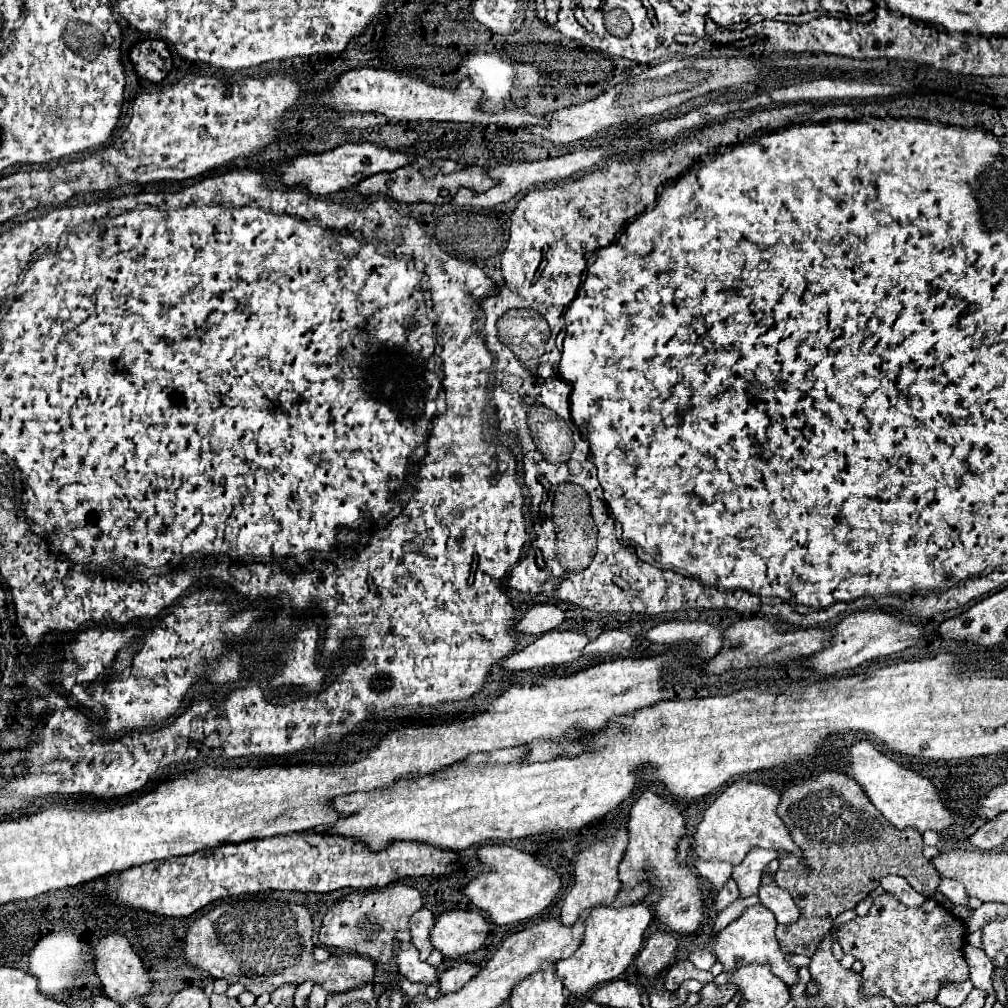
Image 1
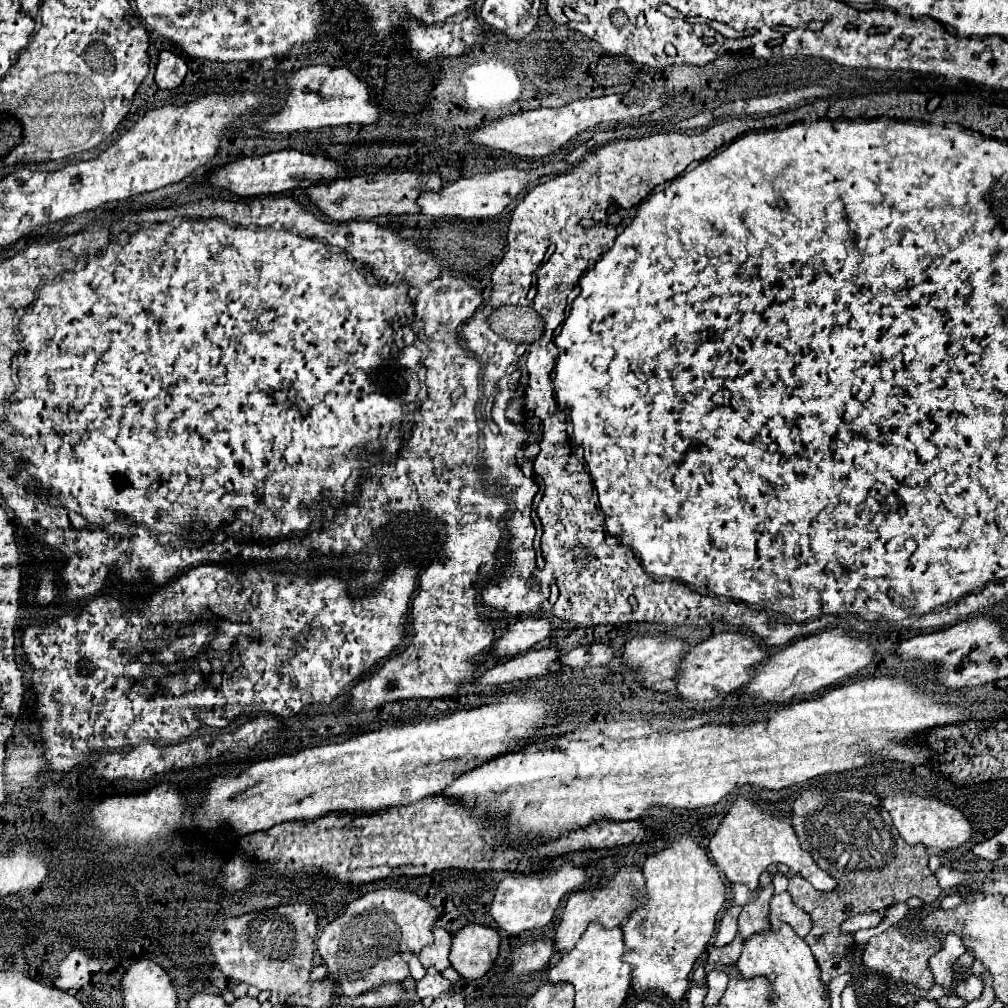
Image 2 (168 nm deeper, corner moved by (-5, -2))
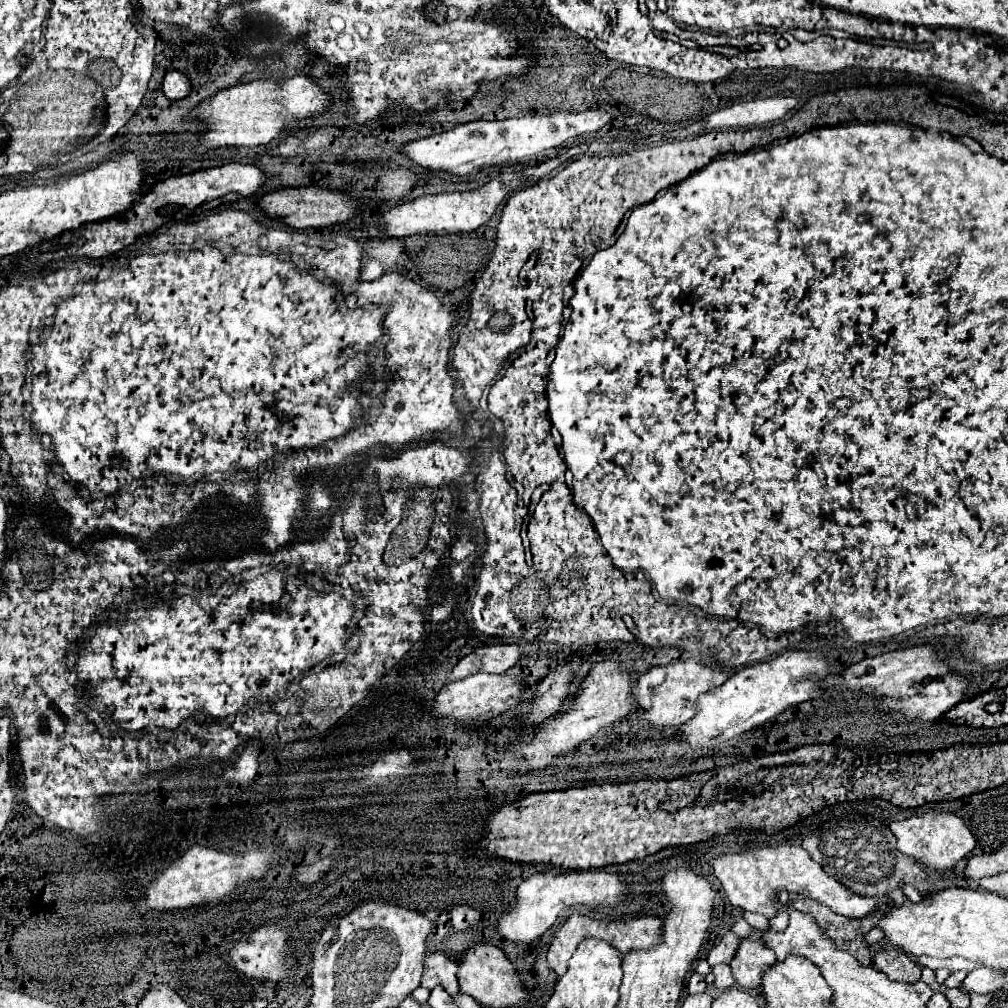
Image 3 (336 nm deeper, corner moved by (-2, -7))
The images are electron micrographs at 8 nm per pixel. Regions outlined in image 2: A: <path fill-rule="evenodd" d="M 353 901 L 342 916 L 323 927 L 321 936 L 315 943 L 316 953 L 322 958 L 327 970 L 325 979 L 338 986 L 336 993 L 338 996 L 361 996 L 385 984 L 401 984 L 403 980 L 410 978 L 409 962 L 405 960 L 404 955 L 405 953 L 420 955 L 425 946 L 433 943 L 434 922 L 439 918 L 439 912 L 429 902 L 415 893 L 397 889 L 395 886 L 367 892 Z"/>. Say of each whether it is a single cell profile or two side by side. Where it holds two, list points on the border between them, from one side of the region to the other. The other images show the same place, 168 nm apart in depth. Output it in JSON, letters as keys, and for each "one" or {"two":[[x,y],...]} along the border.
{"A":"one"}

